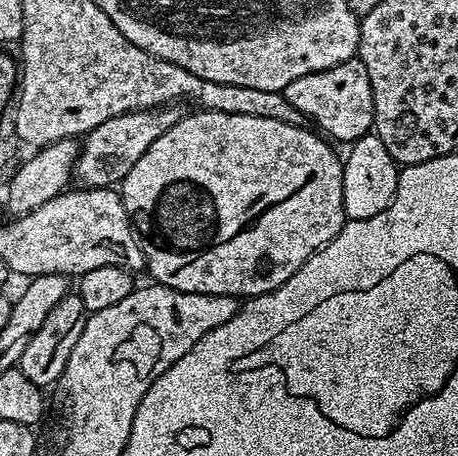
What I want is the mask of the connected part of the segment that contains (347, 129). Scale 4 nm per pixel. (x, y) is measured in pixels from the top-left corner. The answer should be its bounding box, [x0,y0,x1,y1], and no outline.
[282,56,375,143]

